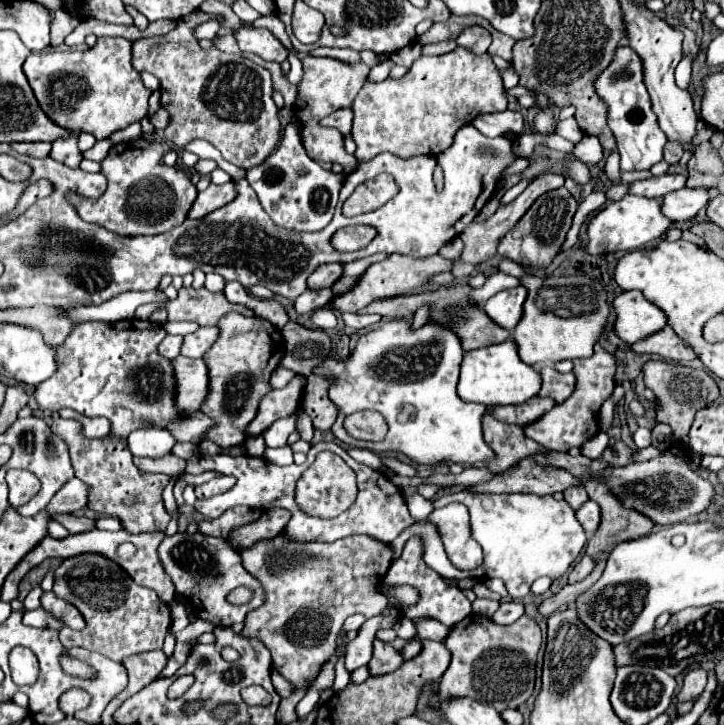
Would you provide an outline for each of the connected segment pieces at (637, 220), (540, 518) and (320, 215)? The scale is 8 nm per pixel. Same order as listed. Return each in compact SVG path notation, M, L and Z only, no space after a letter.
M627 194L619 202L607 202L605 208L589 222L589 254L603 254L603 252L631 252L637 248L645 248L657 244L661 236L671 228L673 220L669 220L661 212L661 198L643 198L635 194Z
M461 490L455 494L443 494L435 498L433 506L443 508L451 502L461 502L469 508L471 532L473 532L473 538L483 548L483 564L477 566L475 570L455 568L445 554L437 528L427 522L407 528L391 542L395 552L393 560L399 558L409 536L417 534L423 544L423 560L437 574L445 578L455 578L455 580L463 580L467 576L473 576L479 580L501 578L511 598L523 598L529 594L531 584L539 576L549 576L551 580L561 578L569 570L569 566L577 560L577 556L581 554L587 542L583 526L575 518L575 510L565 500L555 500L553 496L541 498L535 494L475 494L469 490Z
M299 122L287 124L277 150L263 164L247 170L247 182L257 192L263 210L277 226L293 232L317 232L333 218L337 196L343 186L343 174L323 170L307 156L297 124Z

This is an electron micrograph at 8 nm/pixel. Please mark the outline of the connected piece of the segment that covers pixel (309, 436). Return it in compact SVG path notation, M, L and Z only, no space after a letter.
M305 412L299 416L296 430L299 432L301 439L307 442L312 441L315 430L311 418Z

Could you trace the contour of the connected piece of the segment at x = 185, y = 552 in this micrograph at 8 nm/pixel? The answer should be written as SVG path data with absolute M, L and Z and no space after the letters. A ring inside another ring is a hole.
M177 532L175 536L165 536L161 546L159 546L159 558L165 566L165 570L169 572L177 594L189 598L193 602L193 598L199 600L199 606L205 610L205 616L199 616L201 620L211 622L213 626L233 626L237 622L245 620L245 614L259 608L263 604L263 588L259 584L259 580L255 580L241 564L237 550L233 550L227 540L223 538L211 538L205 534L193 534L189 540L187 532ZM245 586L253 592L253 598L247 604L231 604L227 600L227 596L239 588Z

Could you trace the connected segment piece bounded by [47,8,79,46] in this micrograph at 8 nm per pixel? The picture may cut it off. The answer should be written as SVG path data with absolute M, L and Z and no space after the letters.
M47 8L47 10L51 12L51 46L61 46L65 36L73 32L73 28L79 24L79 20L71 18L67 12L61 12L61 10L51 10L51 8Z

